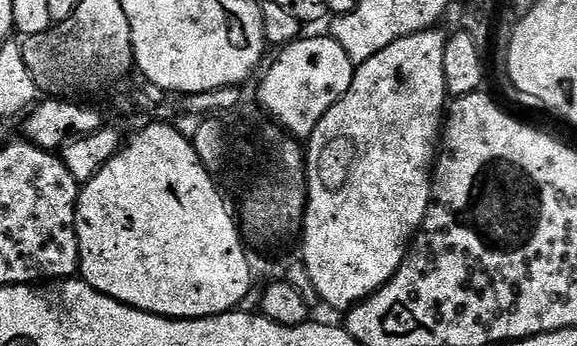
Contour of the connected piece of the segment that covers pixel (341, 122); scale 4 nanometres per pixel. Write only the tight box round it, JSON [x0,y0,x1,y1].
[301,27,449,310]

